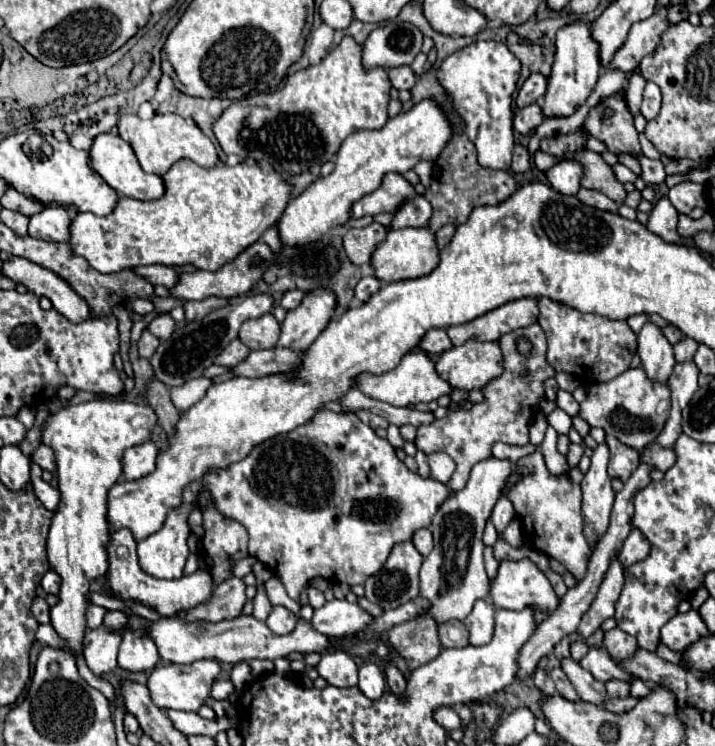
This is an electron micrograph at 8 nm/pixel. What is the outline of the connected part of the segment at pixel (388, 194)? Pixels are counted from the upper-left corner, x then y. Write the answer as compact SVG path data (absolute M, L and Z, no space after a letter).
M389 172L383 178L383 186L379 186L375 192L363 196L359 202L353 204L351 216L361 218L361 216L377 216L381 212L395 214L403 204L411 202L417 198L415 188L397 172Z

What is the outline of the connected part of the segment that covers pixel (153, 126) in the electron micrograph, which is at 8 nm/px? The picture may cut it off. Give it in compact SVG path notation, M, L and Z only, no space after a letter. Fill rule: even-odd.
M123 114L117 122L117 130L119 130L119 136L125 142L129 142L131 148L135 150L135 156L141 168L151 174L163 176L181 158L189 158L203 168L211 168L219 162L213 142L195 124L189 124L179 114L165 114L165 116L155 114L149 120L139 118L137 114Z

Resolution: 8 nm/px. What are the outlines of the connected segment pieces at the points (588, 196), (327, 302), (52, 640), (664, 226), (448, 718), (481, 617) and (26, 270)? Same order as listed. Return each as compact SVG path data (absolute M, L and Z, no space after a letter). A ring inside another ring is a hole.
M581 188L581 190L577 192L577 198L579 198L583 204L591 206L591 208L607 210L607 212L613 212L613 214L617 212L617 204L615 204L611 198L607 198L605 194L597 192L597 190L585 190L585 188Z
M317 288L305 294L295 310L289 310L281 324L279 346L305 350L329 324L335 314L335 292L331 288Z
M41 624L37 628L35 638L39 640L41 646L61 646L61 638L57 638L57 632L53 630L51 624Z
M663 196L655 208L649 214L649 222L647 222L647 230L657 234L661 240L671 242L671 244L681 244L681 236L677 234L677 210L675 206L669 202L667 196Z
M441 708L435 712L435 720L445 728L445 730L461 730L461 720L453 708Z
M477 600L471 614L463 620L465 628L469 630L469 644L481 646L487 644L493 636L493 614L495 606L487 600Z
M11 256L1 270L5 276L9 276L13 282L25 284L27 290L31 290L37 296L47 296L53 304L53 308L63 314L69 322L83 322L91 318L91 306L81 298L69 282L65 282L59 274L53 270L39 266L27 258Z

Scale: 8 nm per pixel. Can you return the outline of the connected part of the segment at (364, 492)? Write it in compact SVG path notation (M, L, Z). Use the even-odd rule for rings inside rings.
M319 410L313 420L309 420L307 424L287 432L287 434L281 434L281 436L275 436L275 438L269 438L261 444L257 444L243 460L227 466L227 468L213 468L211 472L207 472L203 478L201 478L201 484L203 488L211 494L213 498L213 504L215 508L227 516L227 518L233 518L237 520L241 526L245 526L247 534L249 534L249 556L253 556L255 560L263 562L263 552L271 552L273 560L271 564L275 562L275 574L277 574L277 564L279 564L279 578L287 590L287 594L293 598L293 600L299 600L299 592L301 588L311 582L313 578L321 576L325 580L329 580L331 584L335 582L345 582L349 586L353 584L363 584L369 576L373 576L377 570L381 570L381 566L387 562L389 554L391 554L391 548L395 544L401 544L401 542L407 542L411 540L411 536L419 530L419 528L427 528L431 524L431 518L433 514L437 512L437 508L449 498L453 496L453 492L449 490L447 484L435 480L435 478L423 478L419 476L417 472L409 470L397 456L395 456L395 448L385 440L385 438L379 438L377 432L369 426L369 424L363 424L353 412L349 414L335 414L331 410Z

